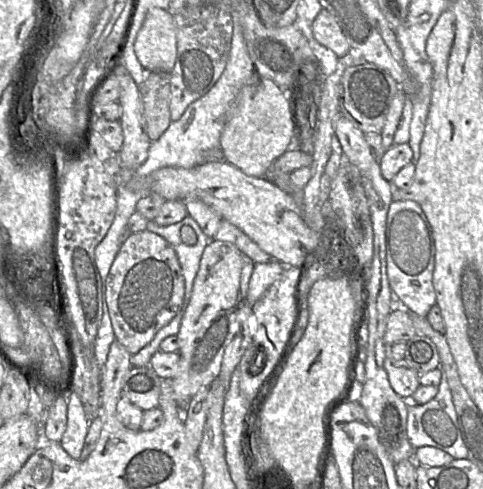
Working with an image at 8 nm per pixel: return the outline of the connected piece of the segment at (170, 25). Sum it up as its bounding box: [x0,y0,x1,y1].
[134,7,177,73]

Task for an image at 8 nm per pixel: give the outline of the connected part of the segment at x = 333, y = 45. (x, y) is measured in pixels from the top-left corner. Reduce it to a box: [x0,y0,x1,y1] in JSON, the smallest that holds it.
[311,9,349,58]

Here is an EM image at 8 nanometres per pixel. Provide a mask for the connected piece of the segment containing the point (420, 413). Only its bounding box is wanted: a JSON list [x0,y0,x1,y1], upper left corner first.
[407,371,467,459]

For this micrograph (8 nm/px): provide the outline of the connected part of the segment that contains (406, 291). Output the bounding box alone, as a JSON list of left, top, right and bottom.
[386,200,436,317]

